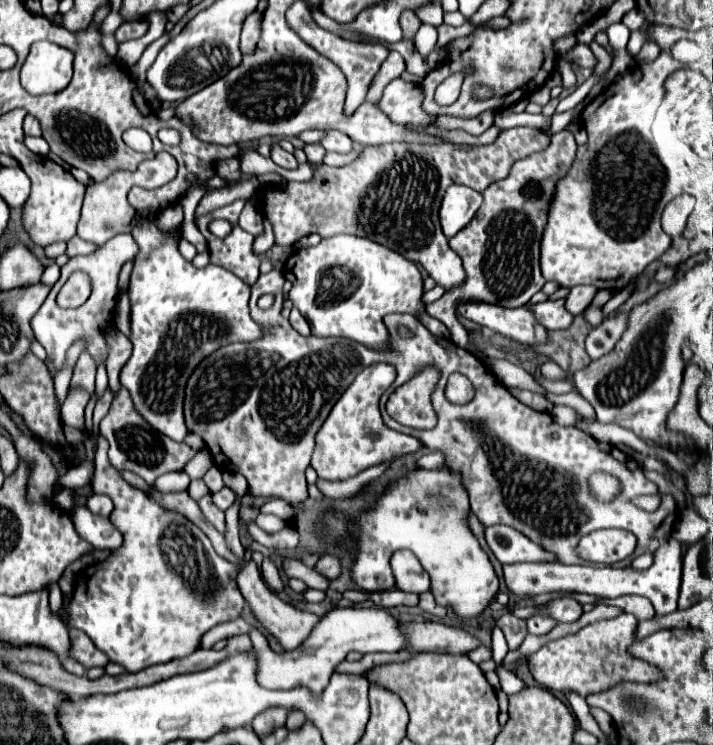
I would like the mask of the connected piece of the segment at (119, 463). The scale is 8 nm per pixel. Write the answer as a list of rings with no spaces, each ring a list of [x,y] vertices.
[[[120,388],[110,412],[102,418],[100,422],[100,434],[106,436],[110,442],[108,448],[108,458],[118,470],[132,470],[138,476],[146,480],[146,484],[154,484],[154,480],[166,472],[176,472],[184,470],[184,466],[196,456],[196,450],[192,450],[186,442],[176,442],[160,432],[156,432],[138,412],[134,410],[130,392],[126,388]]]

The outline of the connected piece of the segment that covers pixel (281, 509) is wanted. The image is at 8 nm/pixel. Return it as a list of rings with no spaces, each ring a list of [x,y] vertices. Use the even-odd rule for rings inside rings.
[[[270,498],[266,504],[260,506],[260,512],[276,514],[276,516],[284,516],[284,514],[286,514],[286,502],[280,500],[280,498]]]

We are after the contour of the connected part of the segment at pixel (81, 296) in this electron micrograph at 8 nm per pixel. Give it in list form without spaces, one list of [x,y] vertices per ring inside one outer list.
[[[74,272],[68,282],[62,286],[58,294],[58,304],[62,308],[76,308],[84,304],[84,300],[90,296],[90,280],[84,276],[84,272]]]

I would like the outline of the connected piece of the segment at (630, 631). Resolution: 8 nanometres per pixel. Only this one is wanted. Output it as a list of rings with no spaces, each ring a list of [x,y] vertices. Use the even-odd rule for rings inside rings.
[[[622,612],[616,618],[598,620],[594,624],[580,628],[576,634],[548,642],[530,656],[532,676],[536,678],[538,684],[554,692],[576,690],[582,696],[608,690],[610,686],[618,684],[618,680],[636,680],[636,682],[658,680],[660,672],[656,672],[650,664],[644,664],[642,660],[630,658],[628,654],[628,646],[634,642],[636,624],[638,620],[634,618],[634,614]]]

